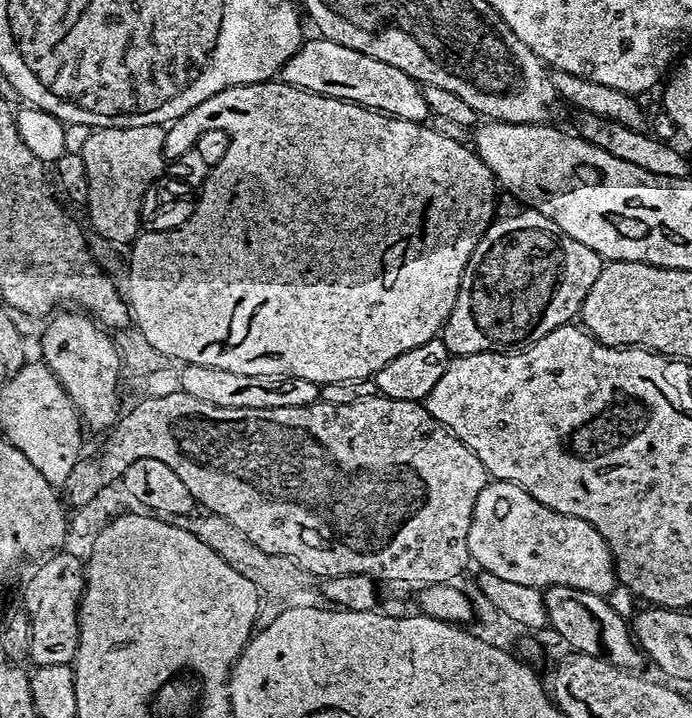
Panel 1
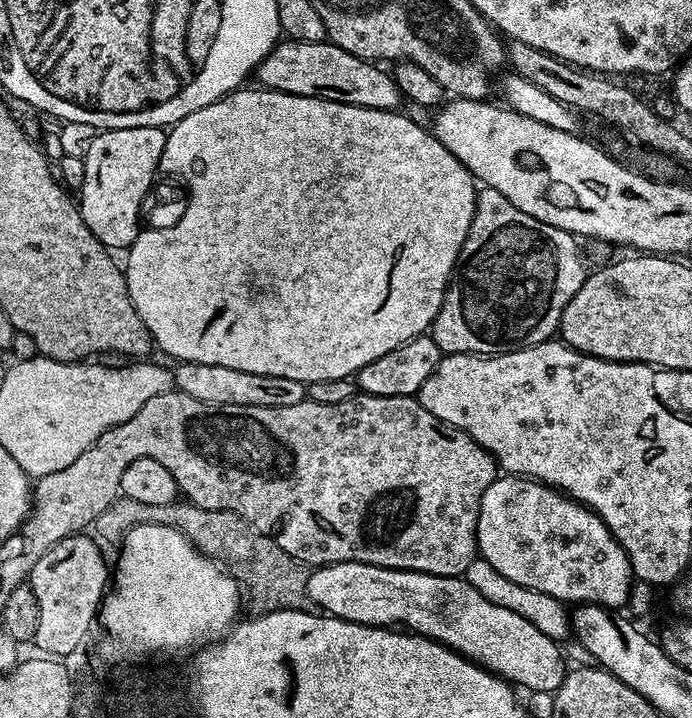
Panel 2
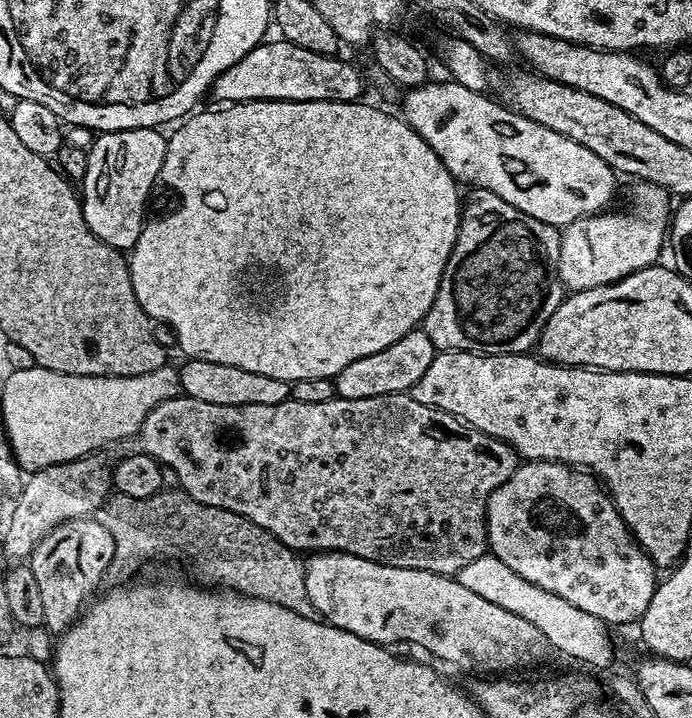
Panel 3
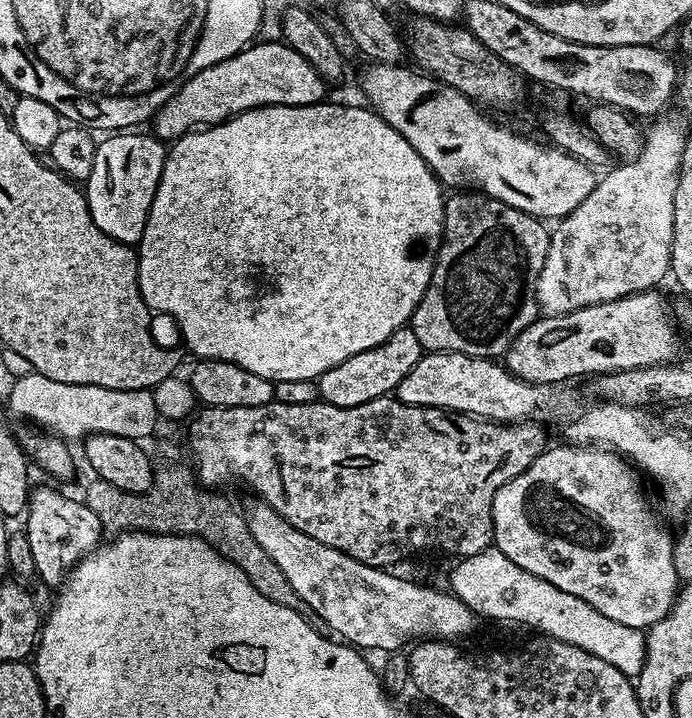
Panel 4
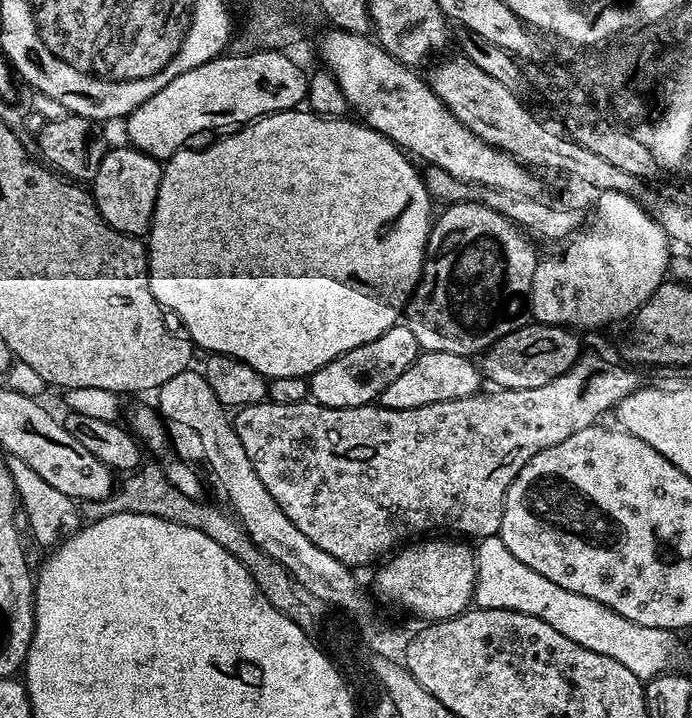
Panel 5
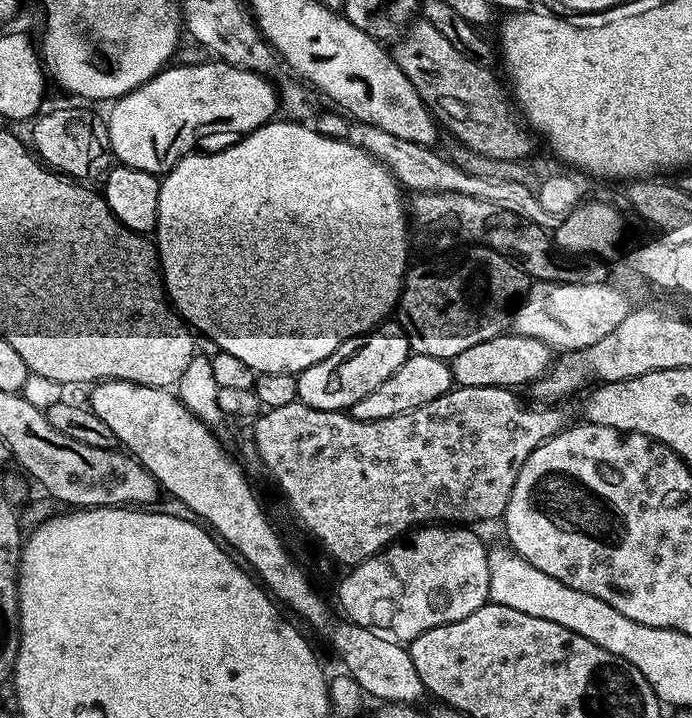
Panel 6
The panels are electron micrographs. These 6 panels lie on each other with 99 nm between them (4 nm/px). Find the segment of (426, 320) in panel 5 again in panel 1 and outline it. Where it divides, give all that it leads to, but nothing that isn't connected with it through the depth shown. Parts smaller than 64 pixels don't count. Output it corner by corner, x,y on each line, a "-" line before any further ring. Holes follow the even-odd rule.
511,194
501,195
490,226
486,226
486,234
482,234
478,246
474,246
474,254
470,254
470,262
466,262
466,270
458,286
458,298
454,298
454,310
450,310
442,329
449,357
529,348
538,342
538,338
546,338
550,330
575,321
586,294
590,294
590,286
594,286
598,279
601,267
599,254
554,226
546,214
527,208

